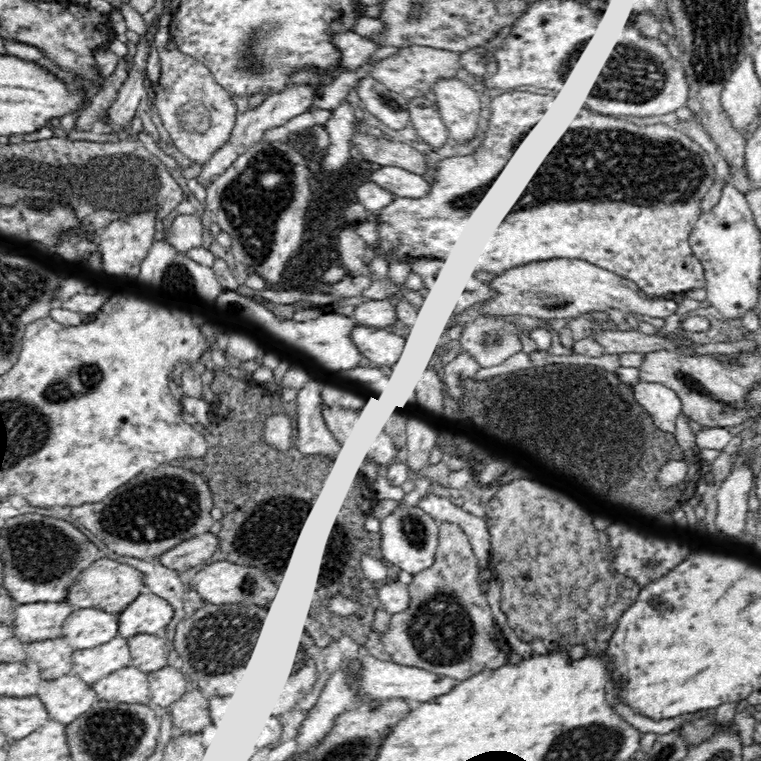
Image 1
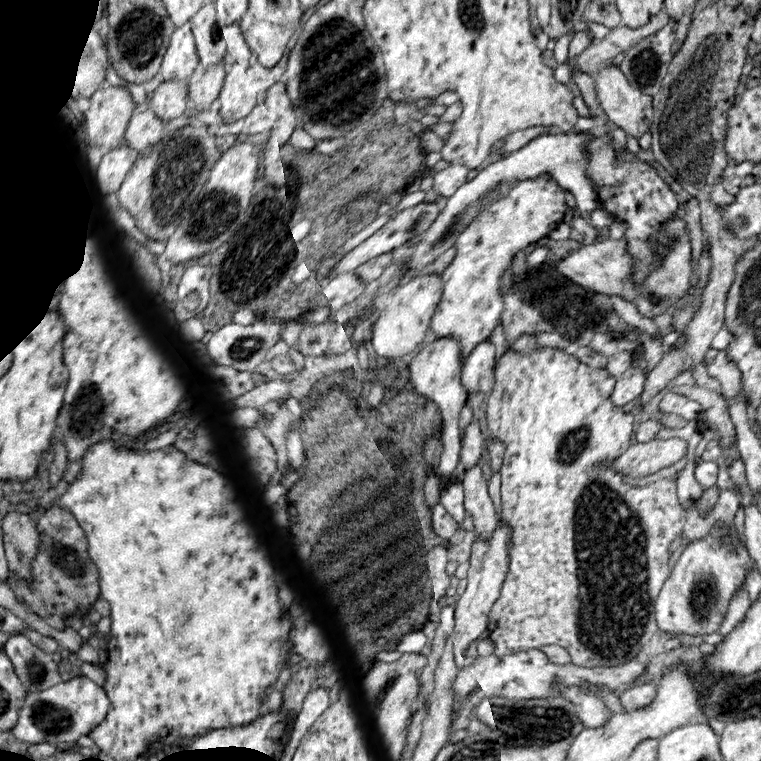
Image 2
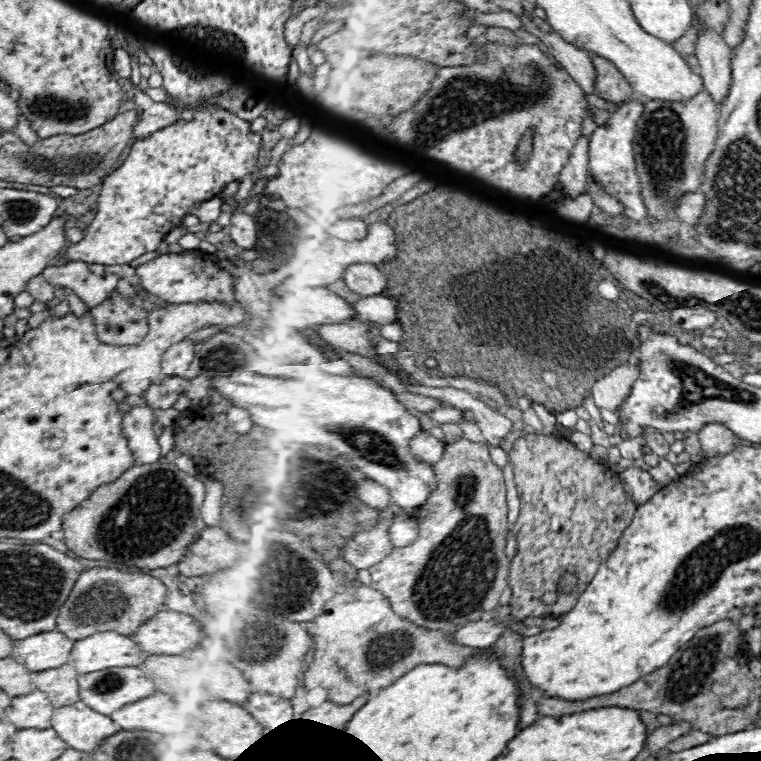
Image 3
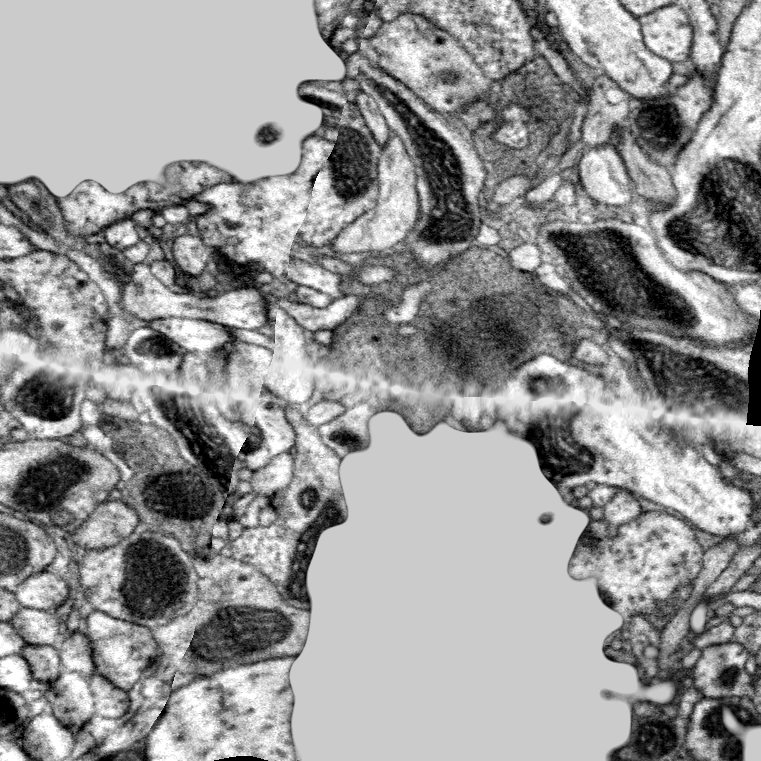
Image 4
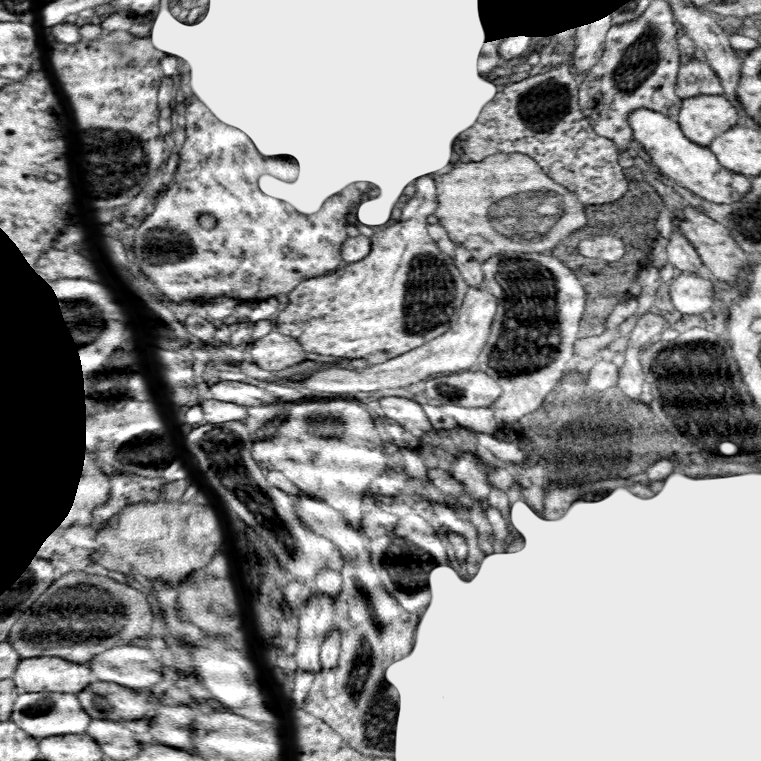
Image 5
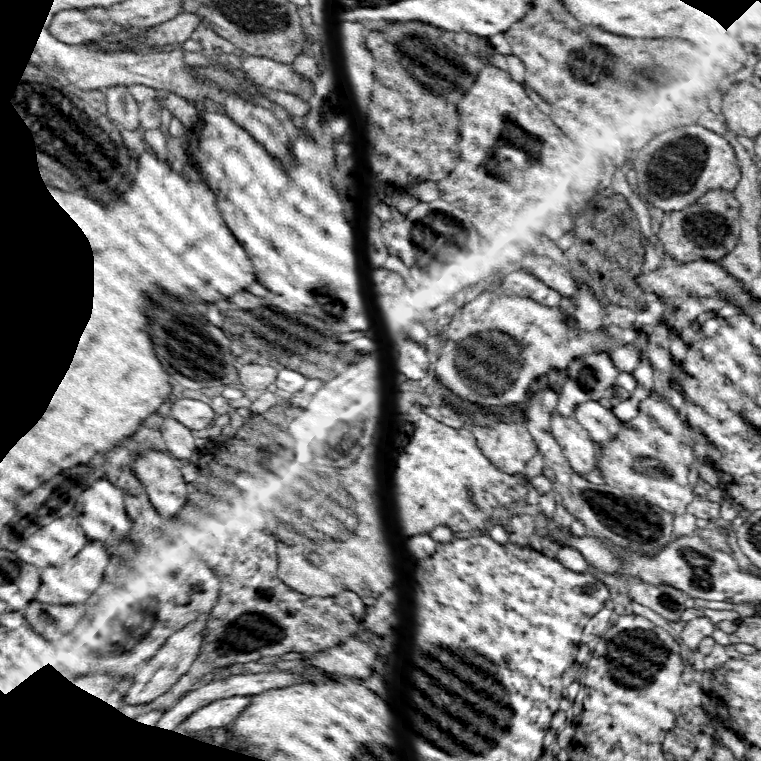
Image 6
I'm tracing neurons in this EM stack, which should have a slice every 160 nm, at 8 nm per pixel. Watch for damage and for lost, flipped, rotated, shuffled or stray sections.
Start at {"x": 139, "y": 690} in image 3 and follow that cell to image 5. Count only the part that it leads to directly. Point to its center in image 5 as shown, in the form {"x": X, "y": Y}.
{"x": 42, "y": 715}

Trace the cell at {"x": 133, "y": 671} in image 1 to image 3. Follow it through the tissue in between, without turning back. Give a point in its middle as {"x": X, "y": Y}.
{"x": 158, "y": 715}

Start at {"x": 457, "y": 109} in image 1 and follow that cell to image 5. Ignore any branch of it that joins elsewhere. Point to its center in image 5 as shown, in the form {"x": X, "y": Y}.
{"x": 459, "y": 349}

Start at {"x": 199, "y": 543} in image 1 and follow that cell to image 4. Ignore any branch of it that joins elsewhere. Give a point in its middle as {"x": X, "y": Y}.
{"x": 115, "y": 520}

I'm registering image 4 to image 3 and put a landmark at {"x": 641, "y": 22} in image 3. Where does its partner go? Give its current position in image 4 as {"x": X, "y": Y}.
{"x": 647, "y": 37}

